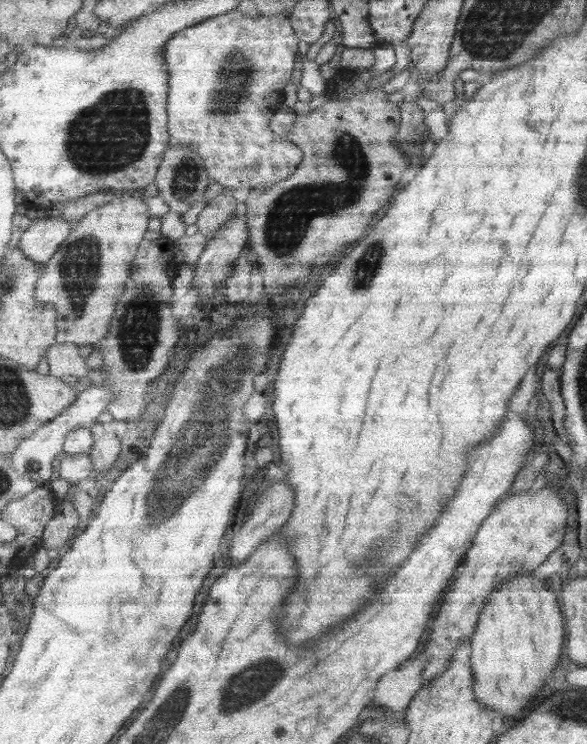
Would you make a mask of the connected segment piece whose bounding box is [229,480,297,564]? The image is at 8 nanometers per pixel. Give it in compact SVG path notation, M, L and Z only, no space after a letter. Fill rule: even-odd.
M282 480L282 482L274 484L274 488L266 496L262 496L262 506L258 502L250 520L244 521L241 529L231 538L229 554L234 564L249 560L255 552L258 552L260 546L268 541L272 534L276 534L286 527L286 522L292 518L294 510L296 510L296 495L296 489L291 486L289 480L288 482Z

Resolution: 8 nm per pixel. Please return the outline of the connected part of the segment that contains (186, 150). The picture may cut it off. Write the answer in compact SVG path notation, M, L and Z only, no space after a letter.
M171 145L165 156L165 162L161 164L156 184L159 194L170 206L170 210L184 214L192 210L198 204L198 200L206 194L210 186L210 178L206 159L199 152L192 150L190 146Z

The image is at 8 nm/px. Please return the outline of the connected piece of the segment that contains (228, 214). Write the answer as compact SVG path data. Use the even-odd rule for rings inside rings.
M229 191L217 196L200 213L197 221L198 230L207 234L210 238L216 237L237 216L238 203L238 200Z

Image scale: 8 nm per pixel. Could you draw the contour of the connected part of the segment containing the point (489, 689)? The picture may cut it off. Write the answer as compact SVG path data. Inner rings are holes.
M529 570L510 579L489 598L477 634L472 638L477 699L484 706L506 714L506 718L526 716L534 706L532 700L542 692L546 674L558 664L562 642L564 620L548 580L538 580Z

